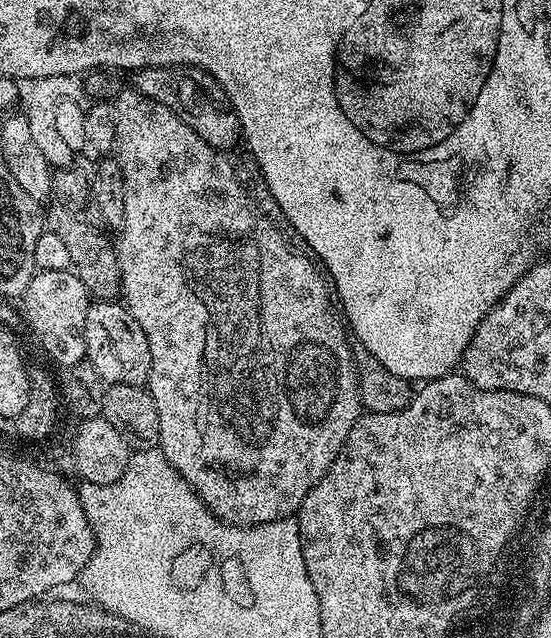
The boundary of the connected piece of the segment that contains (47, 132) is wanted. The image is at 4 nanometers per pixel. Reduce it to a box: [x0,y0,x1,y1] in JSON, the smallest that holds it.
[18,75,83,168]

